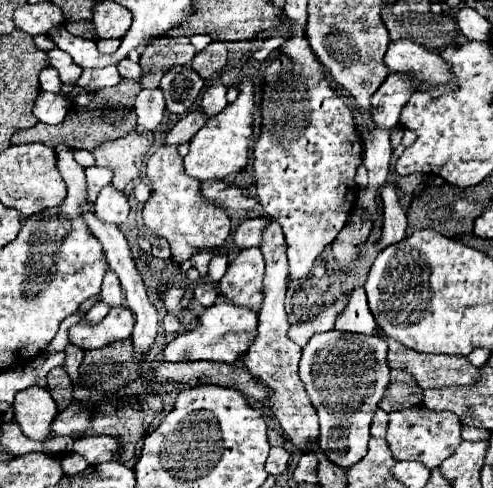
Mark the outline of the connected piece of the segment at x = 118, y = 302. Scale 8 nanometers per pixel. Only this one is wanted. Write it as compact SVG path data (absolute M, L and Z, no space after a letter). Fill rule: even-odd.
M107 270L105 278L103 278L103 292L101 292L101 300L105 304L109 304L111 308L115 306L123 306L125 298L123 298L123 290L121 290L121 284L119 284L119 278L115 276L115 272Z

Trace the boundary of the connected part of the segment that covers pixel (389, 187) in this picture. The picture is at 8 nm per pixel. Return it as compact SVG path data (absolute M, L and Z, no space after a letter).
M387 182L381 188L381 200L383 200L383 230L381 230L381 238L377 240L377 248L385 250L387 246L401 242L405 238L407 214L399 204L397 184Z

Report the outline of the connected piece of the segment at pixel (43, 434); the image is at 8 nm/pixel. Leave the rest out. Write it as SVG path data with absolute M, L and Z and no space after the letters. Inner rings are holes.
M29 386L15 394L13 416L21 432L33 440L47 440L51 436L51 420L55 420L57 406L45 386Z

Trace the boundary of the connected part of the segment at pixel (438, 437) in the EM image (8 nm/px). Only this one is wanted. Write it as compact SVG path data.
M411 406L389 414L387 436L385 436L395 460L419 460L429 470L437 468L445 458L455 452L461 442L461 424L453 412L431 412L429 408Z

